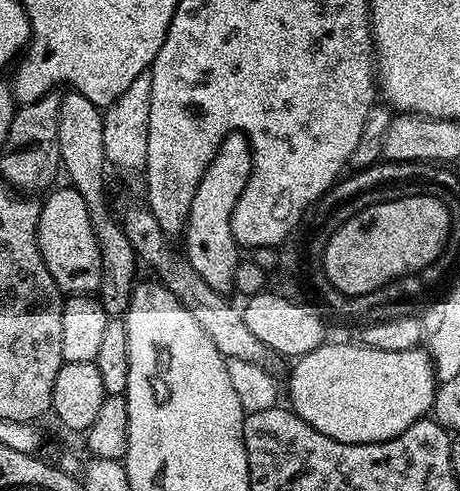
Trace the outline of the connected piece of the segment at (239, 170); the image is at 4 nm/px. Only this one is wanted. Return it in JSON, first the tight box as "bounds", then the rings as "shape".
{"bounds":[183,132,253,294],"shape":[[[244,132],[226,134],[203,178],[199,178],[195,198],[191,198],[189,217],[185,220],[183,254],[189,259],[191,266],[195,266],[199,278],[203,278],[203,282],[207,282],[211,290],[222,294],[234,291],[233,279],[239,263],[239,245],[231,230],[231,214],[235,210],[235,202],[239,202],[239,194],[243,194],[251,178],[252,169],[253,147],[249,145],[249,137]]]}

